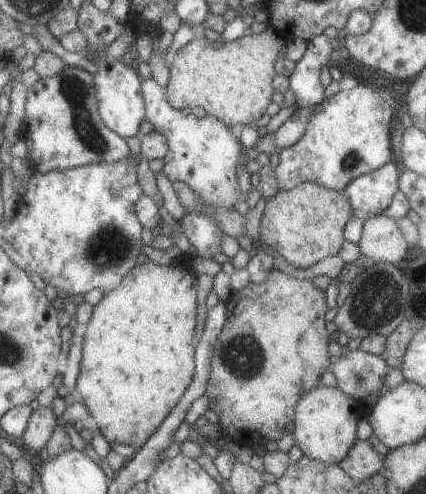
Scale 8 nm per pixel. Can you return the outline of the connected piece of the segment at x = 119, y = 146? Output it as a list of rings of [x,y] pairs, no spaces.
[[[67,66],[61,73],[41,78],[35,85],[29,86],[26,94],[26,114],[24,115],[24,125],[19,130],[19,137],[25,140],[28,150],[31,147],[30,156],[27,152],[26,158],[33,165],[33,170],[47,173],[89,164],[112,164],[119,160],[126,160],[133,153],[126,138],[115,133],[102,120],[94,75],[83,68]]]

